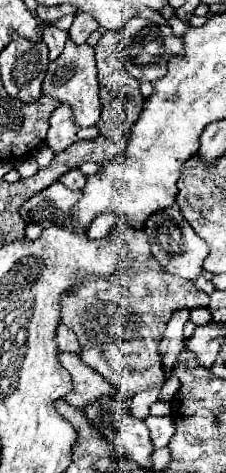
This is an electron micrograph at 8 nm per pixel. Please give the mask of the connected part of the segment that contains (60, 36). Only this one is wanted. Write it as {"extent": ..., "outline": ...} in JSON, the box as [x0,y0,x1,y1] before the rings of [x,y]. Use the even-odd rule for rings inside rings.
{"extent":[42,24,68,60],"outline":[[[48,24],[48,26],[44,28],[44,32],[42,32],[42,40],[44,40],[44,42],[48,44],[48,48],[50,48],[48,58],[50,58],[50,60],[56,60],[56,58],[62,54],[62,50],[64,50],[64,44],[66,44],[66,40],[68,40],[68,32],[58,30],[56,26]]]}

